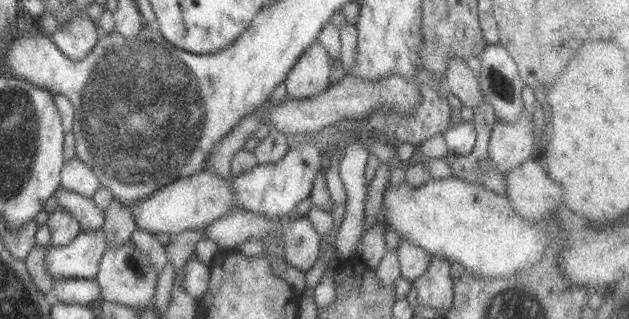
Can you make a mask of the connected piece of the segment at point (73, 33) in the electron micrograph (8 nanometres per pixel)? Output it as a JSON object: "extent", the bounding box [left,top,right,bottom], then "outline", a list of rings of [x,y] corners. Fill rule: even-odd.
{"extent":[48,17,98,60],"outline":[[[75,17],[70,18],[68,24],[48,35],[48,37],[64,57],[78,60],[90,53],[98,35],[93,21],[86,17]]]}

